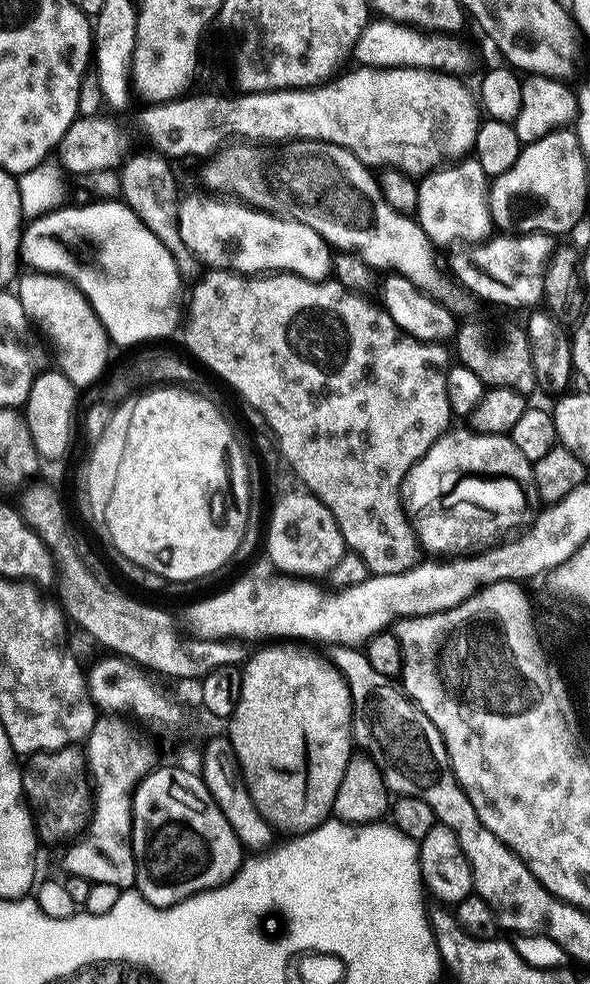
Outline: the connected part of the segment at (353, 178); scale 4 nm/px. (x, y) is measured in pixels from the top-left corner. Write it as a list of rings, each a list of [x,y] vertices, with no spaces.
[[[289,140],[283,145],[284,164],[276,168],[275,188],[268,177],[268,163],[271,162],[272,156],[264,149],[267,147],[257,146],[252,142],[237,144],[240,144],[237,148],[221,147],[208,160],[213,159],[204,172],[204,180],[213,188],[213,193],[229,192],[232,195],[229,197],[257,210],[267,210],[310,226],[310,230],[318,233],[333,249],[361,256],[374,270],[388,268],[384,270],[404,276],[415,288],[427,292],[433,300],[441,301],[453,314],[461,314],[460,312],[466,311],[474,303],[473,297],[467,291],[456,292],[457,285],[454,280],[452,285],[451,278],[440,273],[440,268],[436,265],[437,249],[422,230],[422,226],[413,217],[398,214],[388,205],[386,198],[380,193],[379,179],[370,171],[369,165],[363,164],[353,152],[325,140]]]

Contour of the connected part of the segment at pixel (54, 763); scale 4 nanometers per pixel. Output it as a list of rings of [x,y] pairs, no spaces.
[[[79,747],[60,748],[57,752],[35,752],[27,757],[22,768],[24,778],[24,798],[34,817],[37,837],[48,844],[64,844],[75,841],[75,836],[85,831],[94,811],[94,788],[90,783],[90,773],[85,753]]]

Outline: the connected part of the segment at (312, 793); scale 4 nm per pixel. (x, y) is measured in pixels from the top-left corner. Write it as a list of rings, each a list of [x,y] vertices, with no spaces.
[[[272,642],[261,652],[256,652],[247,657],[246,663],[242,668],[242,690],[238,698],[238,706],[234,706],[234,714],[227,717],[226,735],[228,741],[234,746],[236,760],[240,763],[240,775],[244,778],[244,784],[248,788],[250,798],[254,806],[262,814],[262,818],[277,833],[284,834],[303,834],[314,830],[325,820],[332,816],[334,798],[338,794],[338,786],[342,786],[342,774],[346,774],[348,761],[354,755],[354,741],[352,738],[352,695],[348,689],[348,683],[344,676],[332,663],[327,655],[319,656],[316,652],[311,652],[311,647],[301,646],[296,642]]]

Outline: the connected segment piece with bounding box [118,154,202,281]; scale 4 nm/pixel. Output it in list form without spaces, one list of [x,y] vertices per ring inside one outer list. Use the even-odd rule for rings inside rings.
[[[149,154],[150,156],[129,155],[118,172],[120,182],[119,195],[123,203],[128,205],[134,214],[170,250],[174,262],[178,266],[181,277],[185,281],[195,281],[201,275],[202,265],[195,253],[188,248],[180,233],[180,200],[176,196],[176,176],[172,173],[172,168],[167,159],[159,154]]]

